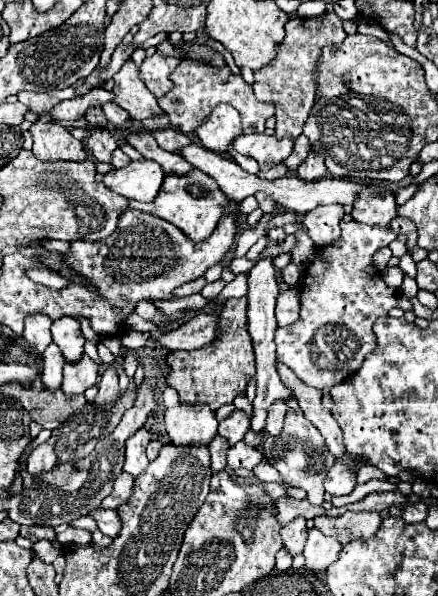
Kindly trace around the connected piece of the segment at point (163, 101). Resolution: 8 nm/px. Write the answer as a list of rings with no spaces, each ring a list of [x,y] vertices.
[[[183,58],[181,64],[171,74],[171,82],[173,82],[173,88],[157,100],[159,100],[161,110],[169,116],[171,128],[181,130],[183,134],[193,134],[197,130],[197,126],[201,126],[209,118],[213,108],[221,102],[231,104],[241,114],[244,134],[261,134],[265,132],[265,120],[273,116],[273,104],[259,102],[253,94],[253,88],[239,74],[233,74],[229,70],[229,66],[215,68],[215,66],[209,66],[203,60]]]

